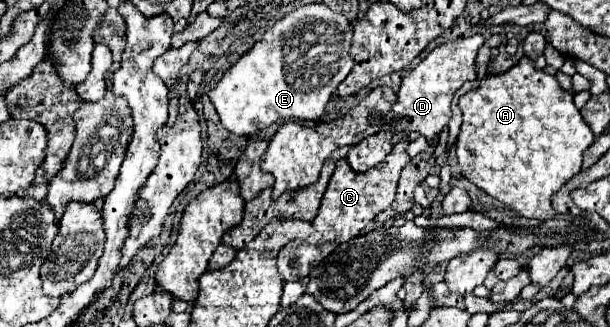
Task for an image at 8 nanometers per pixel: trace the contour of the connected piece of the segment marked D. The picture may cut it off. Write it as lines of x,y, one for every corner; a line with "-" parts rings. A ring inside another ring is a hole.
482,34
460,36
428,52
428,56
420,64
416,64
416,68
412,68
408,76
402,80
402,86
398,90
398,102
388,122
390,130
394,134
420,132
428,142
432,142
450,120
450,102
454,98
454,92
466,80
476,78
476,56
482,44
484,44
-
394,118
404,118
404,120
394,120

